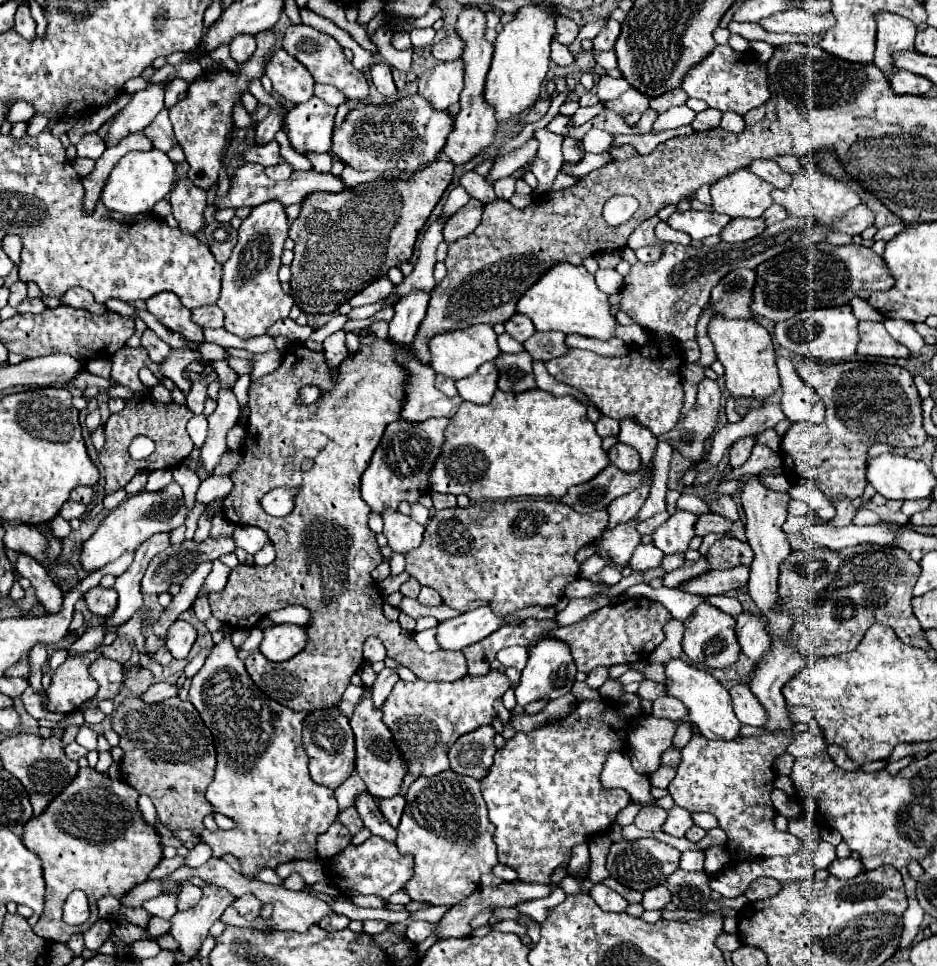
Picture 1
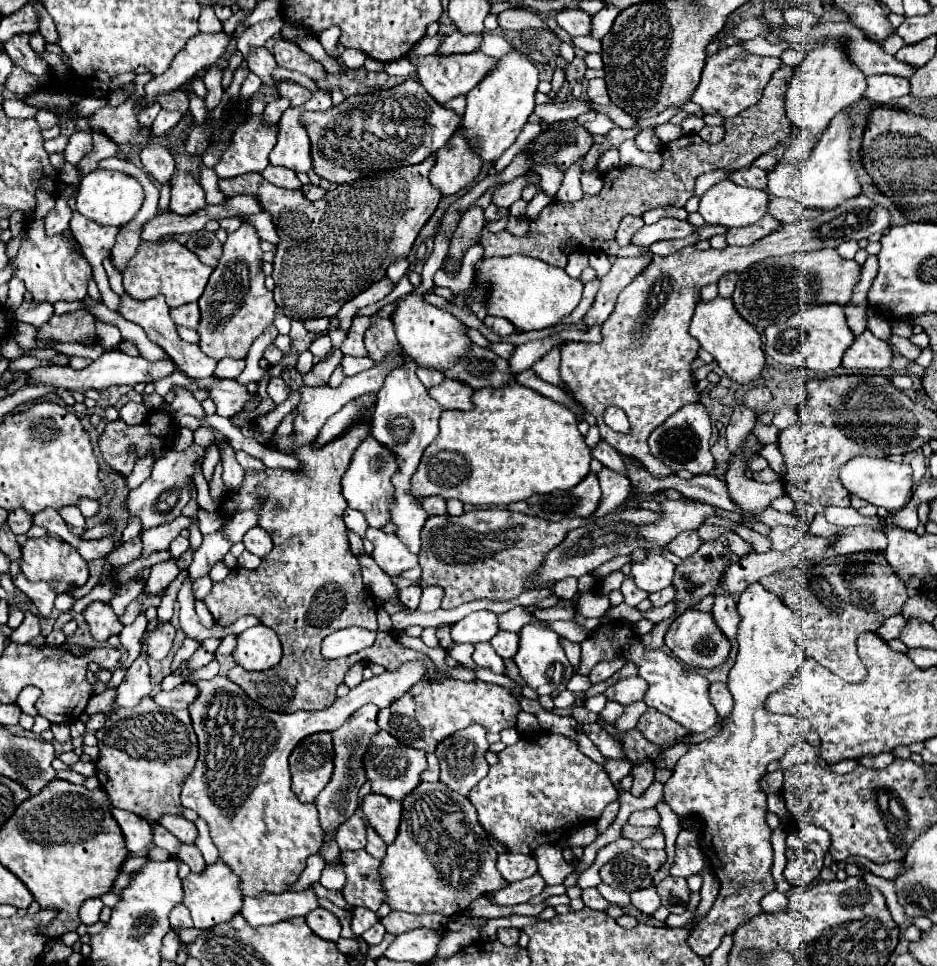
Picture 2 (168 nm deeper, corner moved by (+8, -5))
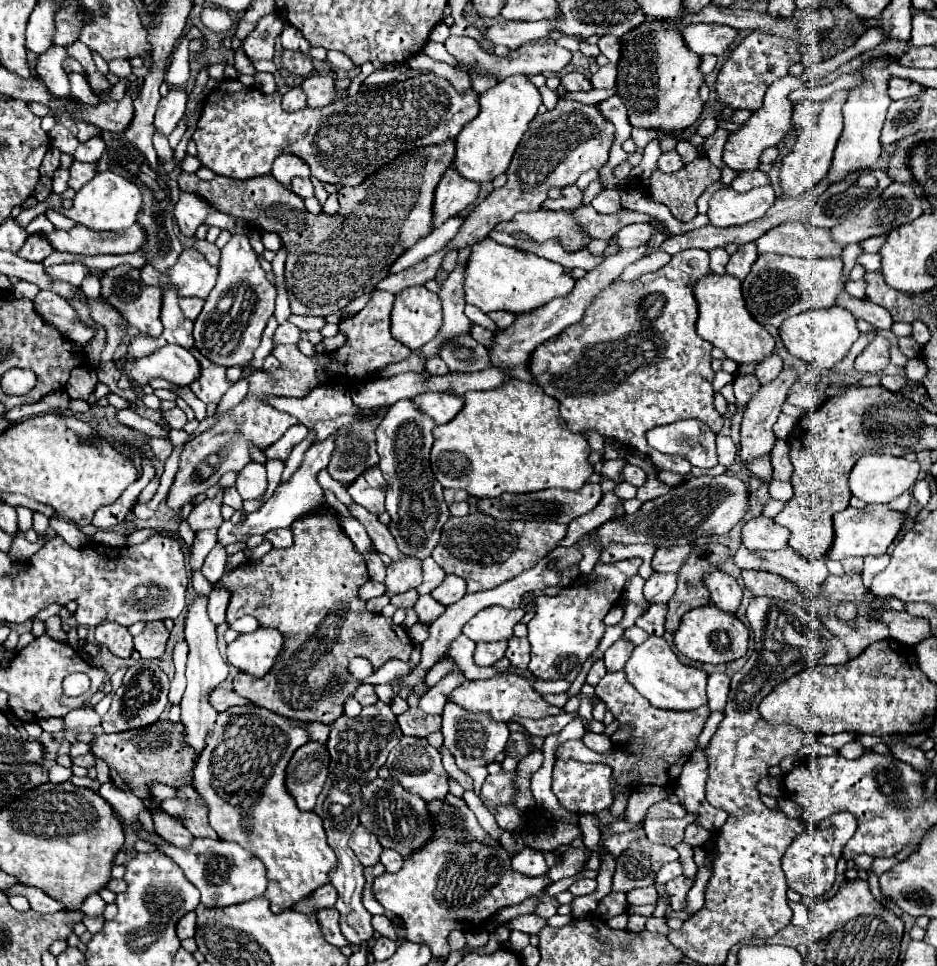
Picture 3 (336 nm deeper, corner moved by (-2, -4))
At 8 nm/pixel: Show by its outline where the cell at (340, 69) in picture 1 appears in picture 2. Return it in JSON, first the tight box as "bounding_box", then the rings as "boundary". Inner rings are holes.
{"bounding_box":[272,40,328,80],"boundary":[[[278,40],[274,44],[272,54],[274,54],[278,66],[306,74],[312,80],[324,80],[328,76],[328,72],[324,70],[324,66],[320,62],[316,62],[312,56],[308,56],[304,50],[300,50],[298,44],[294,44],[290,40]]]}

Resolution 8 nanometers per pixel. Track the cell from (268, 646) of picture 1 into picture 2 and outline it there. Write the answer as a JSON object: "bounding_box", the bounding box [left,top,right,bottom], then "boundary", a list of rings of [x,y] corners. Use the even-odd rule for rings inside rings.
{"bounding_box":[234,626,282,670],"boundary":[[[254,626],[238,636],[234,660],[246,670],[268,670],[282,658],[282,644],[268,626]]]}

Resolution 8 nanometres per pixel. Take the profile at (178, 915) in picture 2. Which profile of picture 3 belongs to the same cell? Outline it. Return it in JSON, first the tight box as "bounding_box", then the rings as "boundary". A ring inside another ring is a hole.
{"bounding_box":[176,913,196,941],"boundary":[[[188,913],[176,925],[178,939],[182,941],[182,939],[188,939],[188,937],[194,937],[194,931],[196,931],[196,913]]]}

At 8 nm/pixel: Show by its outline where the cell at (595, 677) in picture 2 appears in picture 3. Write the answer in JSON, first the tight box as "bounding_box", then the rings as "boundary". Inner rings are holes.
{"bounding_box":[604,637,634,671],"boundary":[[[620,637],[604,655],[604,663],[606,663],[606,669],[608,671],[622,671],[628,657],[630,657],[630,651],[634,649],[634,645],[630,641],[626,641],[624,637]]]}

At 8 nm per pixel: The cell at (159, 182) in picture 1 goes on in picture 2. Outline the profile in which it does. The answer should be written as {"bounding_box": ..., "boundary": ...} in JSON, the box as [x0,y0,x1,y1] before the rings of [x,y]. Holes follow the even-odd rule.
{"bounding_box":[76,170,144,228],"boundary":[[[96,170],[96,172],[86,174],[80,180],[80,188],[76,196],[76,210],[98,224],[104,224],[104,226],[110,224],[110,226],[120,228],[122,224],[134,218],[142,202],[144,202],[144,190],[136,178],[124,172],[116,172],[116,170]]]}

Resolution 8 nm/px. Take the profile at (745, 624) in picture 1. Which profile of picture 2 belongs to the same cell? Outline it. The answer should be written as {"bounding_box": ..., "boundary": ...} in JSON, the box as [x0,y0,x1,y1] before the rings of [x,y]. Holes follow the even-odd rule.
{"bounding_box":[712,594,740,640],"boundary":[[[728,594],[716,596],[714,608],[712,608],[712,616],[714,616],[718,628],[724,632],[724,636],[728,636],[730,640],[738,638],[740,616],[736,612],[736,602],[734,602],[732,596],[728,596]]]}

